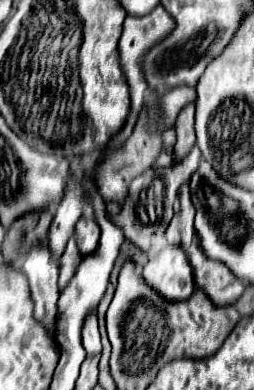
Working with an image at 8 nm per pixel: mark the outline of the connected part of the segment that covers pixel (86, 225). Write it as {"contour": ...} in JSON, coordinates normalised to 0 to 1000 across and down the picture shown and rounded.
{"contour":[[[323,556],[299,572],[299,623],[307,623],[307,638],[323,654],[370,649],[370,638],[386,628],[386,608],[394,608],[394,587],[370,562]]]}

